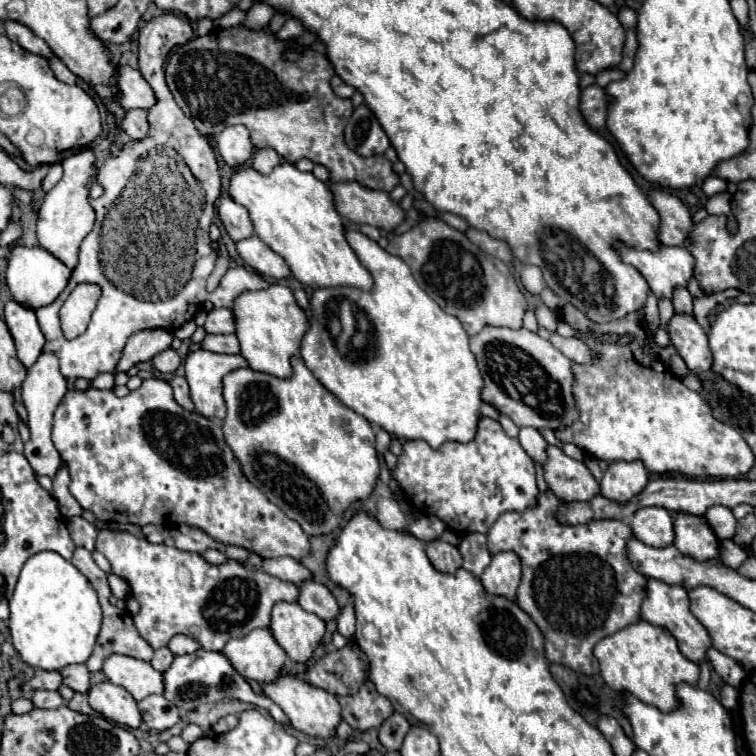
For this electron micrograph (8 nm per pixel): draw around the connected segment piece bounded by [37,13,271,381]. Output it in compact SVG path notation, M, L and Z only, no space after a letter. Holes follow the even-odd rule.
M173 13L155 17L155 21L151 19L139 29L139 71L143 73L143 77L149 81L149 85L153 87L153 91L157 95L157 105L153 109L149 109L149 113L147 113L149 121L151 121L151 137L123 145L123 149L117 157L107 159L99 167L97 181L103 185L105 193L99 199L91 201L91 205L97 213L97 223L95 223L93 231L81 243L79 263L73 269L65 291L51 305L37 309L39 327L43 329L43 335L47 339L43 351L59 353L61 373L65 375L67 381L75 381L77 377L93 381L99 373L113 371L115 363L121 357L123 345L127 343L127 339L133 333L137 333L141 329L155 327L155 329L175 331L183 323L191 321L191 317L195 317L195 313L199 311L199 307L205 301L211 301L215 307L231 307L235 297L243 295L245 291L253 291L253 289L261 291L271 285L267 279L263 279L253 269L231 267L223 275L219 287L213 293L205 291L207 277L211 275L213 265L219 257L217 243L209 239L209 225L215 215L213 213L215 201L221 195L221 175L219 175L215 151L211 149L207 137L203 137L195 129L193 121L183 115L179 105L175 105L175 99L171 97L171 91L167 89L165 71L163 71L163 61L165 61L167 53L171 51L171 47L187 43L191 39L191 35L193 35L191 25ZM183 169L189 169L189 173L193 175L193 179L195 179L193 185L187 183ZM81 281L97 283L101 287L101 299L93 311L87 331L83 335L67 341L61 333L57 313L59 313L63 301L67 299L67 293L71 293L75 289L75 285Z

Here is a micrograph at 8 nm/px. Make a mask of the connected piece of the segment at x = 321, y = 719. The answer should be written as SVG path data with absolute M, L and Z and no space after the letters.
M281 671L281 675L277 677L277 681L263 685L263 693L267 697L271 697L287 715L287 719L291 721L291 725L297 731L307 733L309 737L317 737L317 739L333 739L337 737L337 725L343 721L341 719L341 707L335 695L323 691L323 689L315 689L313 685L307 685L303 679L287 675Z

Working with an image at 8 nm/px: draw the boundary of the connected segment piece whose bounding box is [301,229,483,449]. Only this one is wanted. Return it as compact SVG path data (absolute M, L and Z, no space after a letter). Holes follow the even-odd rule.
M347 229L347 241L353 247L359 261L367 267L367 271L375 279L375 287L371 293L363 293L359 289L317 289L311 297L311 327L301 343L301 359L305 365L319 377L319 383L331 391L343 405L365 417L369 423L385 429L391 437L401 441L423 439L433 449L439 449L447 441L469 443L477 435L477 427L481 421L481 391L483 377L479 373L473 351L469 349L469 335L461 327L457 317L447 315L413 279L407 263L395 255L389 255L375 241L367 239L363 233L355 229ZM349 301L355 305L369 321L369 339L367 345L359 345L355 341L357 335L357 319L351 317L343 323L341 303Z

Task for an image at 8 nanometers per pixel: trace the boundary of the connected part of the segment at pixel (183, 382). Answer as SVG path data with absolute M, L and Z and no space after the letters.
M173 377L171 381L171 387L173 387L173 395L175 395L175 401L187 409L187 411L195 411L195 405L189 397L189 385L187 385L187 379L185 377Z

